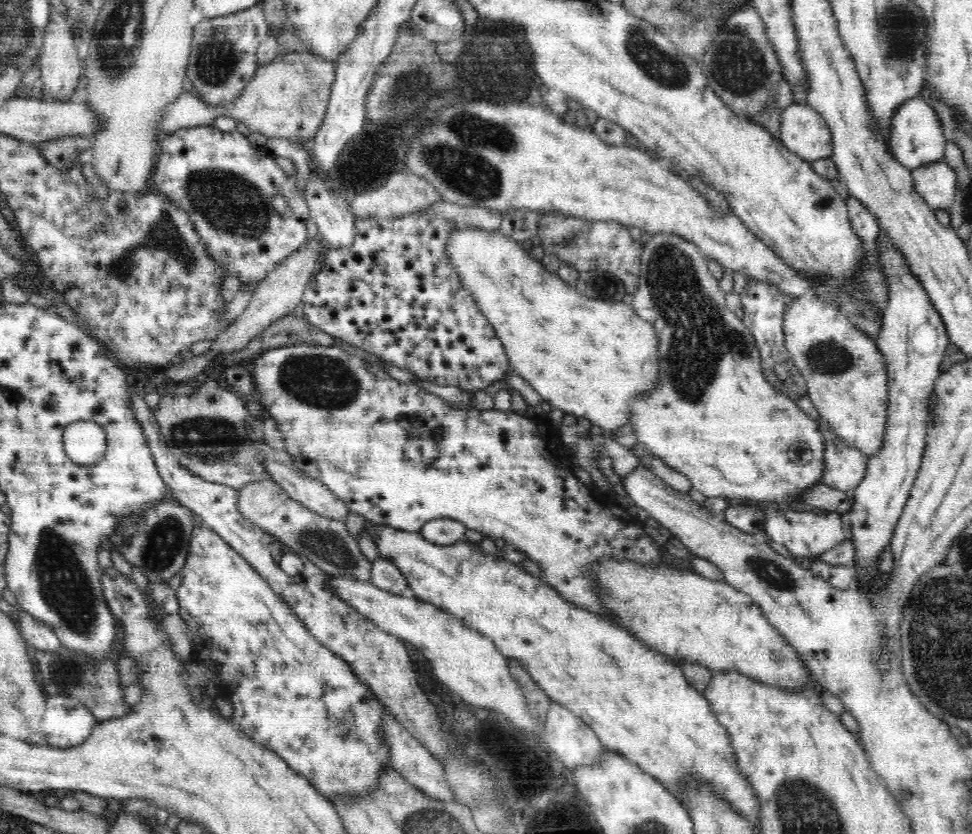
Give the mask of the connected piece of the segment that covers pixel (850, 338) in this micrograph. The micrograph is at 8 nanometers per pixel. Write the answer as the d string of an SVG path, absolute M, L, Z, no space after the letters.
M804 294L790 300L784 312L784 338L787 351L793 358L794 366L804 377L807 395L839 440L858 448L869 458L880 454L887 432L889 410L889 390L887 364L878 350L877 339L870 338L827 302L822 302L814 294Z

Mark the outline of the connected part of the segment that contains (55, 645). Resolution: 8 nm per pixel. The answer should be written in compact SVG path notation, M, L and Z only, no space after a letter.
M21 609L18 615L17 630L30 649L41 650L42 652L56 652L62 646L58 634L50 626Z

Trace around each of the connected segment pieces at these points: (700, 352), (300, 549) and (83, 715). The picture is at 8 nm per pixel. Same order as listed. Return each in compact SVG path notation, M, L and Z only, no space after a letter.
M659 232L653 234L647 244L643 244L639 271L639 285L633 294L631 305L636 314L654 328L658 344L660 344L658 346L660 362L658 363L658 384L651 390L652 393L642 393L642 396L638 396L630 404L630 426L634 431L634 436L653 455L674 468L675 471L682 472L691 480L692 486L706 497L738 498L744 500L744 504L756 504L758 501L788 502L790 504L792 501L801 501L799 500L800 493L811 486L822 483L821 478L824 474L824 466L826 466L823 455L825 453L824 438L817 422L804 414L796 402L791 400L785 392L777 392L776 388L766 379L762 370L762 357L756 347L754 335L744 324L743 319L738 318L726 307L725 293L719 287L719 280L708 271L704 253L692 241L672 233Z
M274 480L248 482L240 489L236 507L246 519L264 532L276 536L290 552L306 557L329 576L350 576L370 583L372 561L364 557L356 538L348 532L344 520L320 516L317 512L292 500Z
M68 695L47 696L41 729L46 744L56 748L72 748L92 734L98 720L88 707Z

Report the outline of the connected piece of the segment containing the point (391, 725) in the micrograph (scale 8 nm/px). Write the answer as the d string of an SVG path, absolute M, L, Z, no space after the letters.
M384 710L382 714L382 735L384 741L390 745L390 764L398 774L406 781L420 789L430 798L441 800L442 802L457 803L456 795L448 783L446 771L425 746L422 746L409 732L404 728L401 722L397 721L395 716Z

